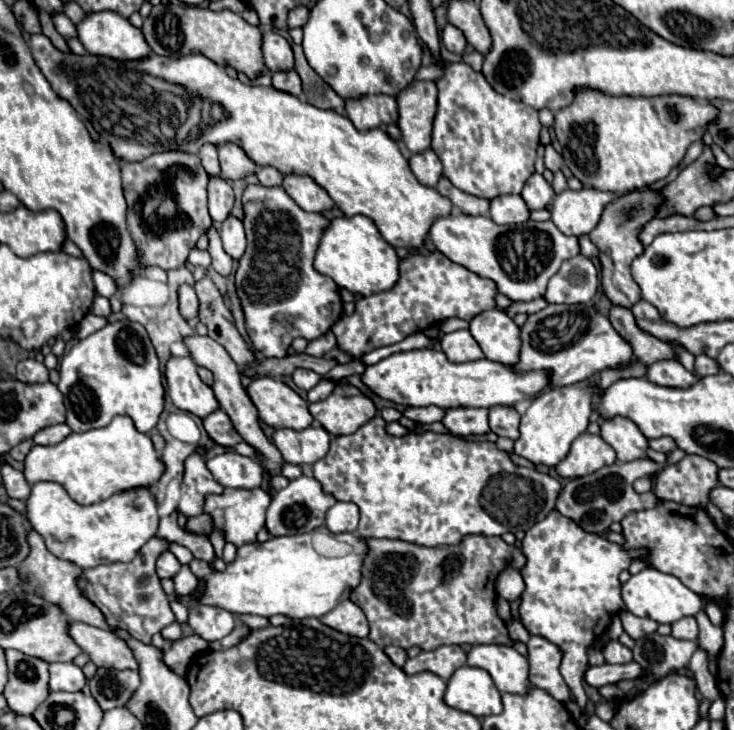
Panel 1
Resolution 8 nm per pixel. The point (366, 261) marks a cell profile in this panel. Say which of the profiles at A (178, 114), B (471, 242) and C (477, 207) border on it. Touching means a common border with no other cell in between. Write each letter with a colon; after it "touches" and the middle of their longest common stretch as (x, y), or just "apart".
A: touches (375, 227)
B: apart
C: apart

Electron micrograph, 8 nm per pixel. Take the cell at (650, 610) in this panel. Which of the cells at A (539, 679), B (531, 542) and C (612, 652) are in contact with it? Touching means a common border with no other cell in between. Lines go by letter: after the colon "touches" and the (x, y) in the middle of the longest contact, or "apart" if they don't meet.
A: apart
B: touches (621, 596)
C: apart

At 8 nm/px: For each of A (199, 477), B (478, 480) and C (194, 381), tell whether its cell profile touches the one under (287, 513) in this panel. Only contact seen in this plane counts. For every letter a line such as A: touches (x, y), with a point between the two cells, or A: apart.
A: apart
B: touches (322, 487)
C: apart

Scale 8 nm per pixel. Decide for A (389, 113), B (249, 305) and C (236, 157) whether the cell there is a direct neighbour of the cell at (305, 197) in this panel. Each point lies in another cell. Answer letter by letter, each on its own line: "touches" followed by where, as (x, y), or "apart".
A: apart
B: touches (297, 203)
C: apart

